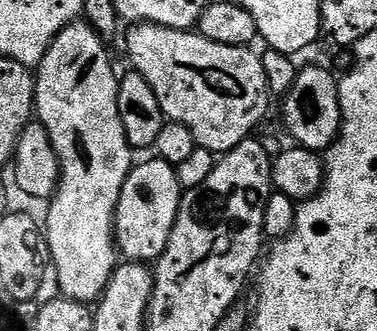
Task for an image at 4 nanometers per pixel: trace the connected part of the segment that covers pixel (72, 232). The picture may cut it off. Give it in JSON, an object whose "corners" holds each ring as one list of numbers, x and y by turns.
{"corners":[[87,21,66,25,62,33,50,45,46,57,35,68,36,102,35,118,46,129,54,153,60,162,60,184,48,207,48,253,50,267,60,286,59,294,79,303,95,304,110,281,112,271,118,265,118,248,114,238,116,206,122,193,122,185,134,166,134,148,126,141,126,129,122,129,122,117,118,113,118,71,112,68,105,36,100,35]]}

